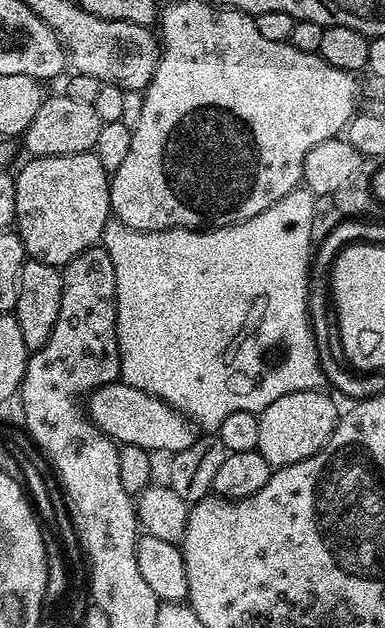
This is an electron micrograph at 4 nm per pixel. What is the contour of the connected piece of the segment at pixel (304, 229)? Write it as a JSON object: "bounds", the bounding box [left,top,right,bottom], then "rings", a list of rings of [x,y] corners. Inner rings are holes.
{"bounds":[103,186,327,430],"rings":[[[298,186],[291,194],[287,194],[283,198],[279,198],[279,202],[275,202],[275,206],[267,206],[267,210],[263,210],[263,214],[255,214],[255,218],[245,220],[241,224],[228,224],[226,228],[211,228],[208,230],[194,230],[192,228],[168,228],[167,230],[159,230],[158,232],[140,232],[134,228],[128,228],[126,224],[120,222],[110,222],[105,226],[105,234],[103,237],[103,247],[107,250],[107,254],[111,258],[111,266],[115,266],[115,290],[117,291],[117,341],[119,342],[119,358],[121,359],[121,375],[120,379],[126,384],[135,386],[135,390],[143,390],[147,394],[151,394],[155,398],[159,398],[163,402],[167,402],[172,408],[177,409],[182,416],[185,416],[198,429],[201,430],[217,430],[220,429],[223,418],[227,418],[227,414],[235,414],[236,412],[256,412],[260,413],[267,406],[271,406],[271,402],[275,402],[275,398],[283,398],[283,394],[291,394],[295,390],[311,390],[312,388],[321,390],[326,387],[327,381],[325,372],[321,369],[321,355],[317,352],[319,343],[318,337],[315,338],[314,329],[311,327],[309,318],[309,286],[311,283],[311,249],[313,244],[313,211],[316,210],[318,201],[312,192],[304,186]],[[272,348],[281,348],[281,357],[277,360],[274,368],[269,368],[268,352]]]}

